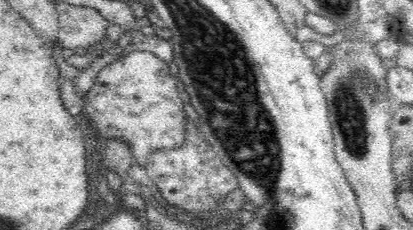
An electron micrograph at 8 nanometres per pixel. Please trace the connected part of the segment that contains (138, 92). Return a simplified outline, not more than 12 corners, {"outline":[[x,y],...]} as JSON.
{"outline":[[133,51],[83,96],[95,135],[135,163],[185,143],[169,65]]}

